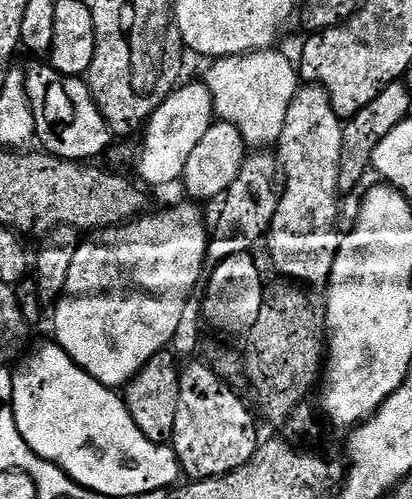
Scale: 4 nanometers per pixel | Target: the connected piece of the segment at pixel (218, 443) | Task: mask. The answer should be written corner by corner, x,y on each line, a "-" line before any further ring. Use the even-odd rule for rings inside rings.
197,361
184,365
179,376
177,424
173,428
170,445
175,448
199,446
201,453
211,454
210,473
222,476
229,470
244,466
252,458
260,444
261,435
255,431
257,418
252,407
247,407
227,387
230,385
220,378
217,371
202,361

